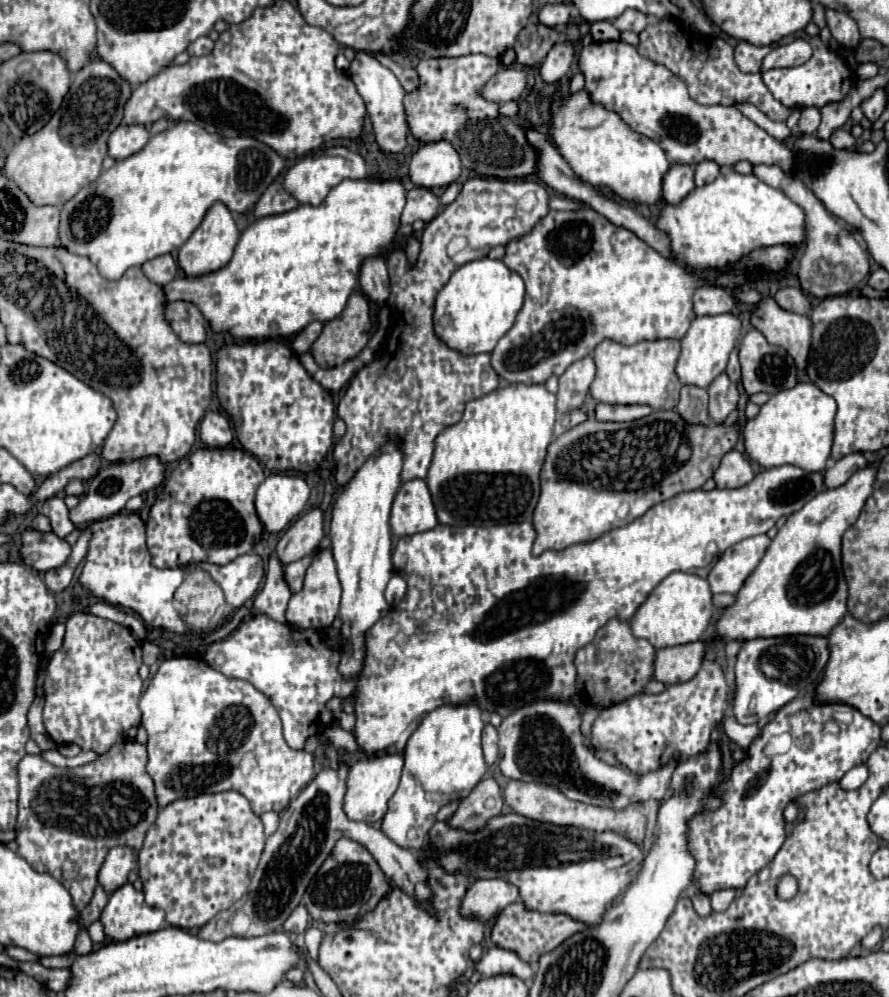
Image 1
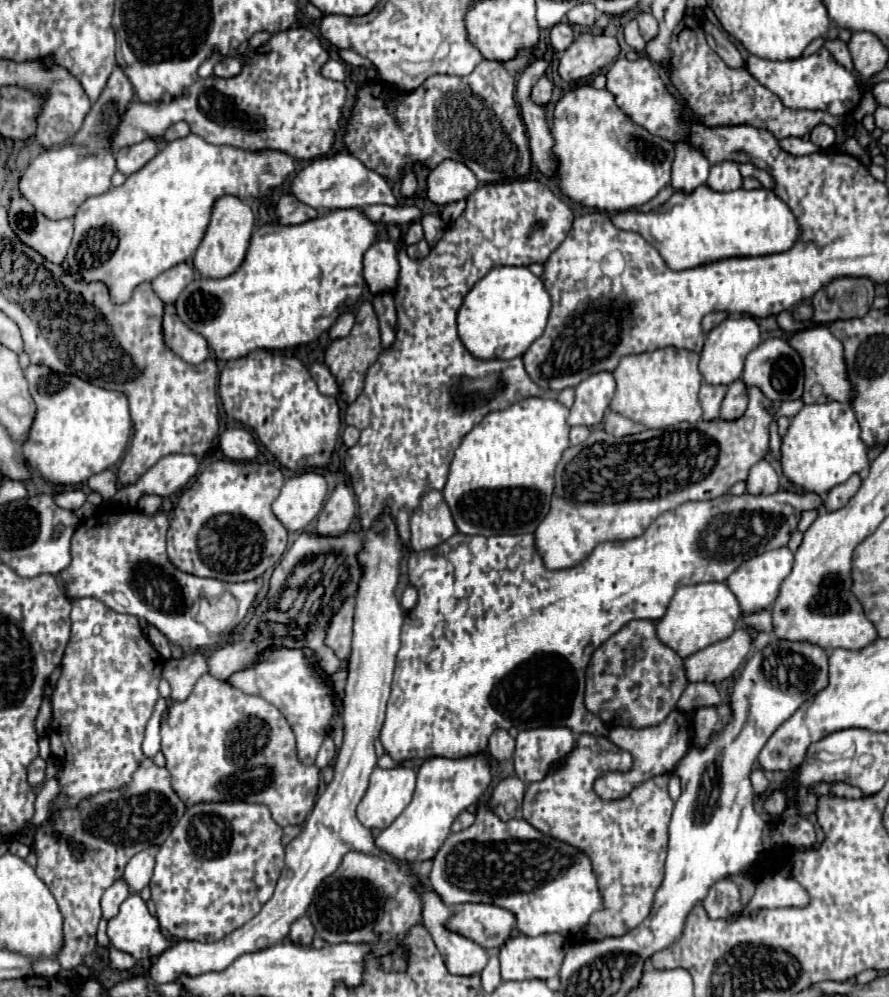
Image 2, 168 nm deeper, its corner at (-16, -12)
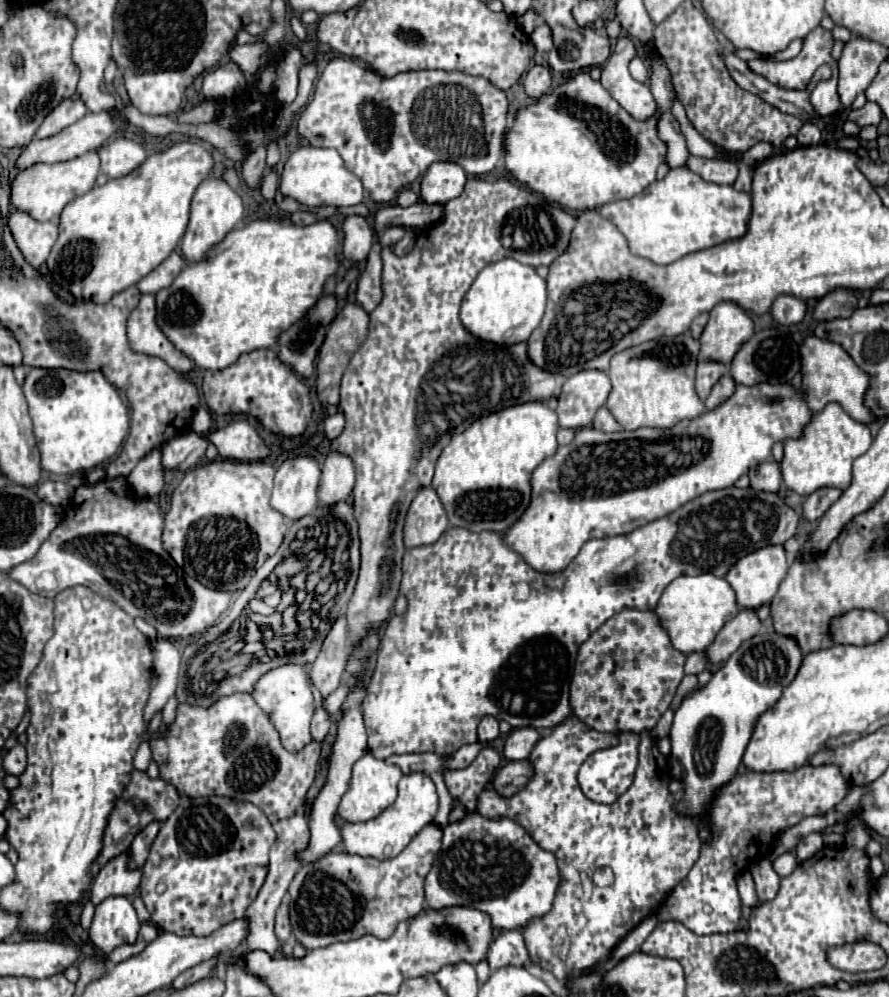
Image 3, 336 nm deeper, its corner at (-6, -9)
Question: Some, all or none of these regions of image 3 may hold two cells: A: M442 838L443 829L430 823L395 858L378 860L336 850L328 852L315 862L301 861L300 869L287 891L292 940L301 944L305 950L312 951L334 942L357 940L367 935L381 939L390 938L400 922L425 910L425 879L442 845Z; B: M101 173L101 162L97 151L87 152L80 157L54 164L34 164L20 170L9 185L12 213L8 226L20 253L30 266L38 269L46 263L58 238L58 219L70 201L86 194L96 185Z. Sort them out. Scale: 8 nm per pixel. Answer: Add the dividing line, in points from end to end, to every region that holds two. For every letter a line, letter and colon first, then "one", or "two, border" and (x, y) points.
A: one
B: two, border (12, 210), (24, 211), (39, 221), (57, 220)

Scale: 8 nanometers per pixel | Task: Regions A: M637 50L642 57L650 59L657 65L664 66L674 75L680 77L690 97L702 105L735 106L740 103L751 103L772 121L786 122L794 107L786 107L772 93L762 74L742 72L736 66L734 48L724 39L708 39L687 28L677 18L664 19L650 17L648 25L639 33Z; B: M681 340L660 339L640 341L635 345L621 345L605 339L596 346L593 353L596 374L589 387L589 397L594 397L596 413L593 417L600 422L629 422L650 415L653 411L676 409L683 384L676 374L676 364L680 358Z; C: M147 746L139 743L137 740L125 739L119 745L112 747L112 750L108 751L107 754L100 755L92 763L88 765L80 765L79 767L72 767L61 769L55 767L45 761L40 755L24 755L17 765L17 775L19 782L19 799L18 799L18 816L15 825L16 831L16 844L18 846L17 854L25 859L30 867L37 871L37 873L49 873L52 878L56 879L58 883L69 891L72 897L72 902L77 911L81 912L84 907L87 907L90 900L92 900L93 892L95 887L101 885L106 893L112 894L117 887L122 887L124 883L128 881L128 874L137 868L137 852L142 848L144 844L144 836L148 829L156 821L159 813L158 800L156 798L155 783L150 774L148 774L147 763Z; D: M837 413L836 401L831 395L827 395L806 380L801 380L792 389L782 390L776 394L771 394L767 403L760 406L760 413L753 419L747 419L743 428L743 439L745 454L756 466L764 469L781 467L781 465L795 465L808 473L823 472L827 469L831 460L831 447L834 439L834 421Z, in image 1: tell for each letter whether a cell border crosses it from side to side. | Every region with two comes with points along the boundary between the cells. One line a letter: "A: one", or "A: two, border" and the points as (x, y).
A: one
B: two, border (594, 403), (646, 404), (653, 410)
C: two, border (136, 852), (127, 845), (114, 846), (105, 855), (99, 868), (97, 875), (99, 884)
D: one

